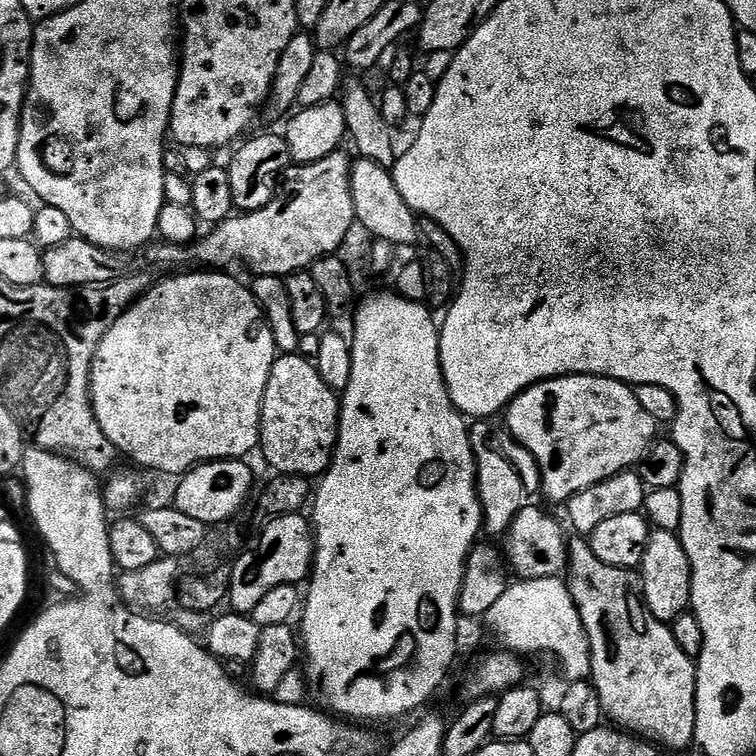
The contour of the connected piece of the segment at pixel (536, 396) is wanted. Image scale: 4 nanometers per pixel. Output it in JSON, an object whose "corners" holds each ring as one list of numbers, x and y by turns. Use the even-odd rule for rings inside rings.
{"corners":[[557,376,555,380,544,380,541,384,531,384,529,388,524,389,519,396,513,398,512,403,506,409,506,417,508,416,507,431,510,435,521,444,537,462,540,468,540,487,542,496,560,506,567,505,568,500,582,490,586,490,590,486,594,486,598,482,602,482,611,476,617,476,620,472,626,472,635,469,640,461,644,459,644,455,648,449,652,447,657,439,658,425,654,418,650,418,650,414,646,414,646,410,642,410,642,406,638,403,635,391,622,380,612,380,609,376]]}

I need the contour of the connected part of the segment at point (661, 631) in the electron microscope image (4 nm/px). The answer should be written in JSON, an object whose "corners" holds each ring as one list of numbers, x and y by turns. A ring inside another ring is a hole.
{"corners":[[572,538,567,541,566,583,578,608,580,621,582,622,584,633,588,639,588,645,592,651,592,674,590,677,590,683,596,687,596,693,600,699,600,705,602,706,605,717,607,717,617,729,623,730,629,734,635,734,639,739,645,742,651,742,653,745,659,746,661,749,691,749,694,730,696,729,696,666,693,657,687,656,682,650,682,646,678,646,678,642,674,642,674,634,672,633,671,627,662,623,658,618,654,618,654,614,650,614,650,610,645,606,644,594,640,587,639,571,631,568,606,566,601,562,598,556,594,554,592,545,587,539]]}

